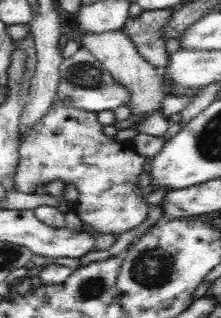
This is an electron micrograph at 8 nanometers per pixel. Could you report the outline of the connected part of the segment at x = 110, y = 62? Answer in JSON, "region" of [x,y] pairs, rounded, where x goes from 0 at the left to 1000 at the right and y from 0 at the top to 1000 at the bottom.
{"region":[[[534,91],[516,101],[398,104],[380,97],[367,151],[394,154],[430,189],[466,208],[516,252],[548,255],[566,274],[597,286],[584,333],[593,362],[656,362],[679,368],[697,349],[724,349],[724,324],[751,305],[751,289],[733,283],[729,230],[624,167],[620,142],[606,142],[570,91]]]}

